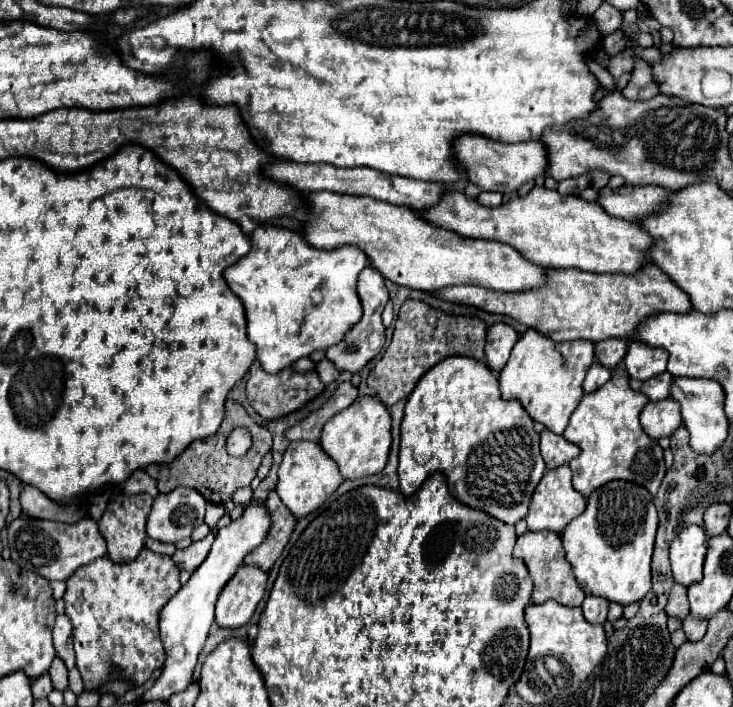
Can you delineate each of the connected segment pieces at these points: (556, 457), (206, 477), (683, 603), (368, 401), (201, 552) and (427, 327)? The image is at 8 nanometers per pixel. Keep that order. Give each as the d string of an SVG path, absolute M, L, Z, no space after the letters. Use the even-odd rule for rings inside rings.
M544 430L540 436L542 436L540 452L542 452L542 458L544 458L548 470L558 468L562 464L568 464L580 452L580 448L576 444L564 440L562 436L558 436L558 434L550 432L550 430Z
M226 400L226 416L222 420L222 426L218 428L218 432L210 438L204 438L204 440L194 440L170 466L168 464L152 464L146 468L148 476L152 476L156 480L156 486L158 486L158 492L170 492L174 490L176 486L190 486L194 490L198 490L208 502L212 504L224 504L232 498L232 494L242 488L242 486L248 486L252 482L252 478L256 476L256 470L264 458L264 454L268 454L272 450L272 436L270 432L256 424L248 412L244 410L242 404L234 402L234 400ZM236 426L248 426L252 436L254 436L254 444L250 448L250 452L244 456L244 458L234 458L230 456L226 450L224 450L224 444L226 444L226 438L228 434L232 432L232 428Z
M674 584L672 592L670 592L670 598L668 598L668 604L666 604L666 614L674 616L674 618L682 618L682 620L690 614L688 596L686 596L686 588L684 586Z
M360 396L354 400L354 404L346 410L340 410L334 414L320 438L322 450L338 464L342 478L346 480L356 480L364 476L374 476L380 474L388 462L388 452L390 452L390 414L386 406L372 396Z
M210 532L204 540L192 542L186 550L176 550L174 556L172 556L174 564L176 564L180 570L194 572L194 570L196 570L196 568L206 560L212 542L214 542L214 532Z
M406 300L400 308L394 336L386 348L382 360L376 362L368 374L368 386L378 392L378 398L392 406L402 398L408 398L416 382L438 362L450 356L468 356L478 362L484 360L484 342L486 342L486 324L478 318L450 316L440 310L434 310L418 300Z

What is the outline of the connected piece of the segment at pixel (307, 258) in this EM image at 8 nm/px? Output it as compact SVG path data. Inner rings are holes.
M258 226L250 234L252 250L242 260L226 268L224 278L232 292L242 300L248 320L248 340L256 344L256 358L266 372L280 372L314 350L326 350L338 344L352 324L362 316L362 304L356 294L356 276L366 268L368 258L354 246L336 250L318 250L304 242L296 232L278 226Z

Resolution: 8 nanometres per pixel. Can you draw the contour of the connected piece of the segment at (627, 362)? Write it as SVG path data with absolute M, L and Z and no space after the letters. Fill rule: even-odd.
M632 342L624 356L624 368L628 370L628 374L642 382L666 372L666 362L668 362L666 350L650 348L648 344L642 342Z

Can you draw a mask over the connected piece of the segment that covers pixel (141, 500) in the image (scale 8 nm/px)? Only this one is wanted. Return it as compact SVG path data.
M136 494L136 496L114 496L112 502L106 506L102 520L100 520L100 532L108 544L108 558L114 564L126 564L132 562L138 552L144 548L146 542L146 518L152 508L152 498L148 494Z

